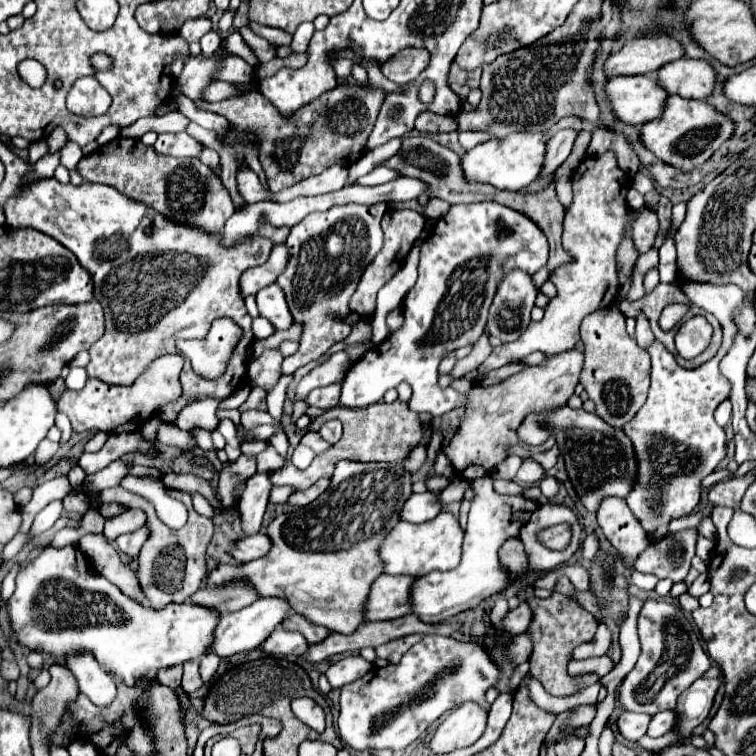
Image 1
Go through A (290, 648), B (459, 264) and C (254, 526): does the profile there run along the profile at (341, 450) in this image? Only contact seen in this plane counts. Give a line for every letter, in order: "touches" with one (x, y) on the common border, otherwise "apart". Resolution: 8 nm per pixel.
A: apart
B: touches (360, 407)
C: touches (270, 480)

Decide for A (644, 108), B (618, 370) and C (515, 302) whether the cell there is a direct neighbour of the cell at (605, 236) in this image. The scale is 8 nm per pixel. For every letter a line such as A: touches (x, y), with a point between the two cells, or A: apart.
A: apart
B: touches (589, 314)
C: touches (520, 335)

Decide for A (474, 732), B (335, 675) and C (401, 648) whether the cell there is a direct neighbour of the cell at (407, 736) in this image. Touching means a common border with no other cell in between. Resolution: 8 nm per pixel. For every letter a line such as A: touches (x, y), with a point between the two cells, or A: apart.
A: touches (474, 702)
B: touches (356, 679)
C: touches (407, 652)

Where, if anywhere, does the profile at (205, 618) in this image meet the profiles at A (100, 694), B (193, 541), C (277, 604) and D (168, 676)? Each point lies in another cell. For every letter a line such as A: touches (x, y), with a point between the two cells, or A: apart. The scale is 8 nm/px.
A: touches (95, 659)
B: touches (166, 605)
C: touches (214, 632)
D: touches (167, 667)

